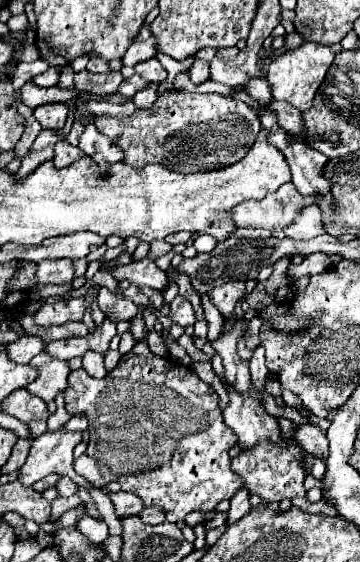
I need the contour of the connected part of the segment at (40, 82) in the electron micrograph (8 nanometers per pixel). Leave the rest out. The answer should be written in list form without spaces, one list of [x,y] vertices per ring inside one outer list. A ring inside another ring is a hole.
[[[49,68],[47,72],[35,76],[35,84],[37,84],[37,86],[43,86],[43,88],[55,86],[57,80],[59,80],[59,72],[57,72],[57,68]]]

